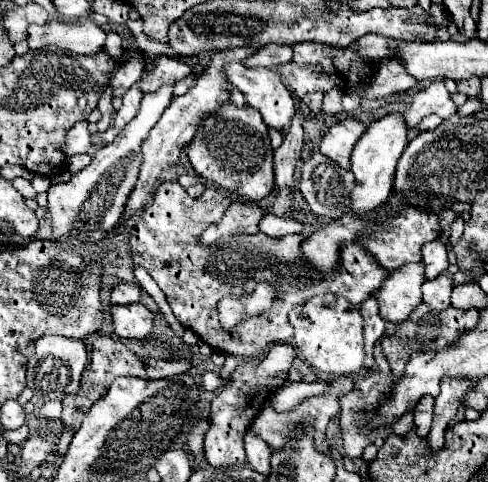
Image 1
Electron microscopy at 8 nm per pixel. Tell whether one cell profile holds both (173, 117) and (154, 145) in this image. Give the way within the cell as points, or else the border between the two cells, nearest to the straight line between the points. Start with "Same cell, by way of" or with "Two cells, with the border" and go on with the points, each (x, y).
Same cell, by way of (161, 130)

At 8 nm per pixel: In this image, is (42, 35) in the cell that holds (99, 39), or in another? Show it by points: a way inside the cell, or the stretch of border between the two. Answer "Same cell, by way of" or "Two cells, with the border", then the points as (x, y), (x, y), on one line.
Same cell, by way of (71, 38)

